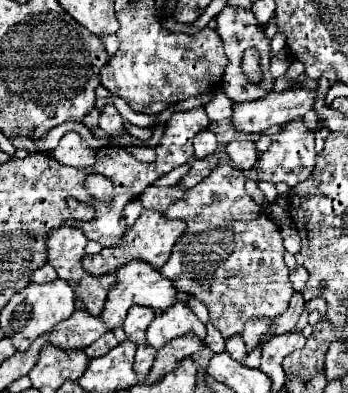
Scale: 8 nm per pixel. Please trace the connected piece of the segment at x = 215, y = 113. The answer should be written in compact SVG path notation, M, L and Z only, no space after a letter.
M218 92L216 98L204 106L204 110L208 112L208 118L212 122L218 122L218 120L226 120L232 116L232 106L234 106L234 102L228 100L228 96L224 96L224 92Z

